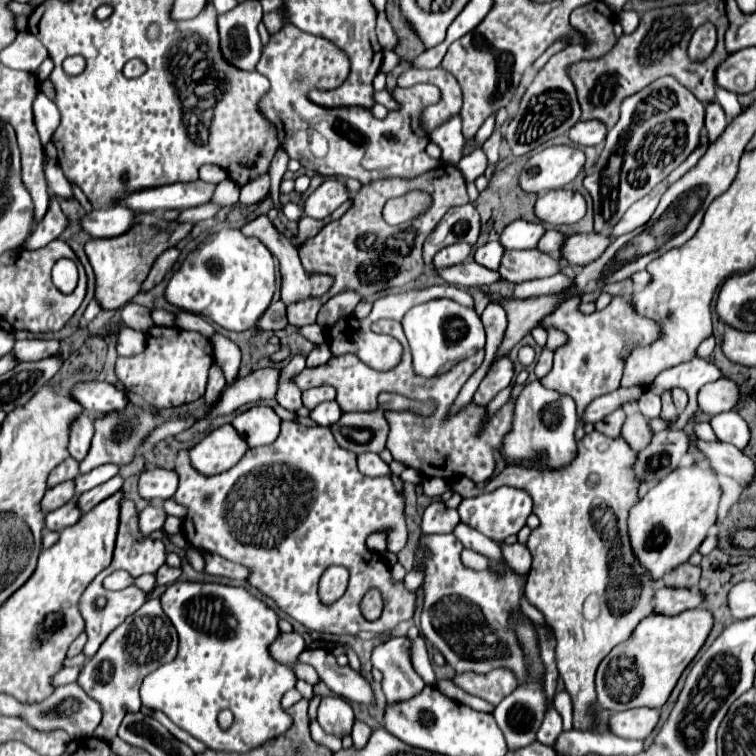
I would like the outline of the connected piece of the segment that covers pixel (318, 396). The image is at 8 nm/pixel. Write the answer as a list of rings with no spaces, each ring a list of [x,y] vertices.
[[[318,386],[318,388],[308,388],[302,392],[302,402],[306,408],[314,410],[318,404],[326,402],[326,400],[334,400],[336,398],[336,390],[332,386]]]

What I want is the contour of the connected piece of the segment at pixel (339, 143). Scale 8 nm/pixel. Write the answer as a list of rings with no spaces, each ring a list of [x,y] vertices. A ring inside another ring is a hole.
[[[284,26],[284,30],[270,36],[270,44],[264,48],[256,70],[270,80],[270,92],[262,98],[260,108],[280,130],[280,146],[304,168],[322,176],[356,178],[362,186],[388,178],[412,180],[428,170],[440,168],[440,160],[426,154],[428,134],[422,126],[424,108],[440,102],[438,86],[416,84],[412,88],[392,88],[390,94],[400,106],[388,110],[384,120],[374,118],[372,112],[362,106],[322,108],[312,104],[312,100],[308,100],[310,90],[334,89],[346,80],[350,70],[348,56],[344,56],[336,44],[326,42],[326,38],[306,34],[296,26]],[[312,132],[320,132],[328,140],[328,154],[324,160],[316,160],[308,150]]]

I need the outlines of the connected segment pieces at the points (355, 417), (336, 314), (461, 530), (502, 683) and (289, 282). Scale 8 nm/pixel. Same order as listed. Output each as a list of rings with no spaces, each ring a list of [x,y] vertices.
[[[348,412],[330,426],[336,442],[354,454],[384,450],[388,436],[388,420],[382,412]]]
[[[344,292],[330,298],[318,312],[318,324],[326,330],[328,324],[336,324],[340,318],[346,318],[348,314],[352,314],[358,302],[360,302],[360,296],[354,292]]]
[[[462,522],[456,526],[454,536],[464,544],[464,548],[470,548],[470,550],[476,550],[476,552],[488,556],[492,568],[500,568],[500,562],[504,560],[504,556],[502,556],[500,548],[498,548],[498,544],[494,540],[480,534],[478,530],[472,530],[470,526],[464,526]]]
[[[492,670],[488,674],[458,674],[454,684],[494,706],[498,706],[518,686],[510,670]]]
[[[260,216],[248,224],[242,226],[242,234],[244,236],[254,236],[258,238],[278,260],[280,260],[280,276],[282,276],[282,288],[280,288],[280,298],[282,302],[288,306],[292,302],[300,302],[304,298],[318,298],[320,294],[328,292],[328,286],[332,284],[332,278],[328,278],[326,274],[308,274],[304,270],[304,266],[300,264],[298,258],[298,250],[272,226],[272,222],[268,220],[268,216]]]

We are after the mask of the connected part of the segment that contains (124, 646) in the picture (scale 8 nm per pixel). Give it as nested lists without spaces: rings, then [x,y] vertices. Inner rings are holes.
[[[152,598],[144,606],[140,606],[132,616],[126,618],[124,624],[120,624],[100,646],[100,650],[84,664],[78,684],[100,702],[104,718],[100,722],[100,738],[112,740],[116,736],[116,730],[122,722],[122,718],[130,712],[140,710],[139,688],[146,674],[156,670],[158,666],[172,662],[178,648],[178,636],[168,620],[168,616],[160,608],[160,600]]]

